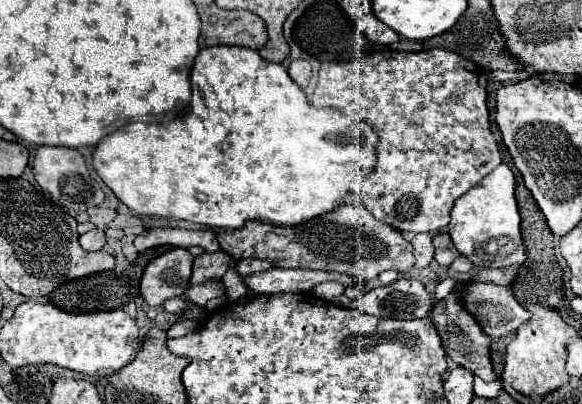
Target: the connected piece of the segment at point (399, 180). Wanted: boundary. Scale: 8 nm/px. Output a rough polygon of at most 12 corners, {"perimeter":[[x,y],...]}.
{"perimeter":[[448,49],[322,63],[376,167],[348,195],[438,233],[498,163],[486,73]]}

